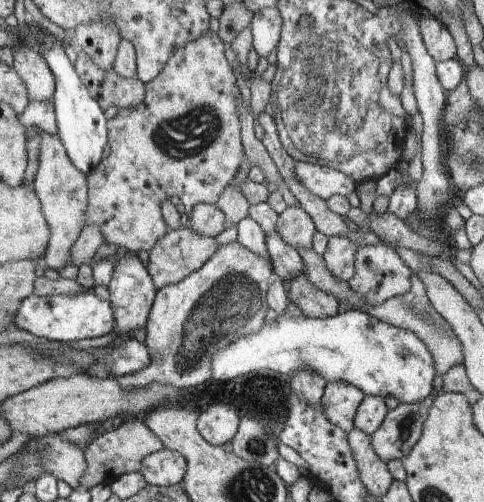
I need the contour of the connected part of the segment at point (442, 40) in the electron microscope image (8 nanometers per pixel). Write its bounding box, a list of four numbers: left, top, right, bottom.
[418,17,457,62]

